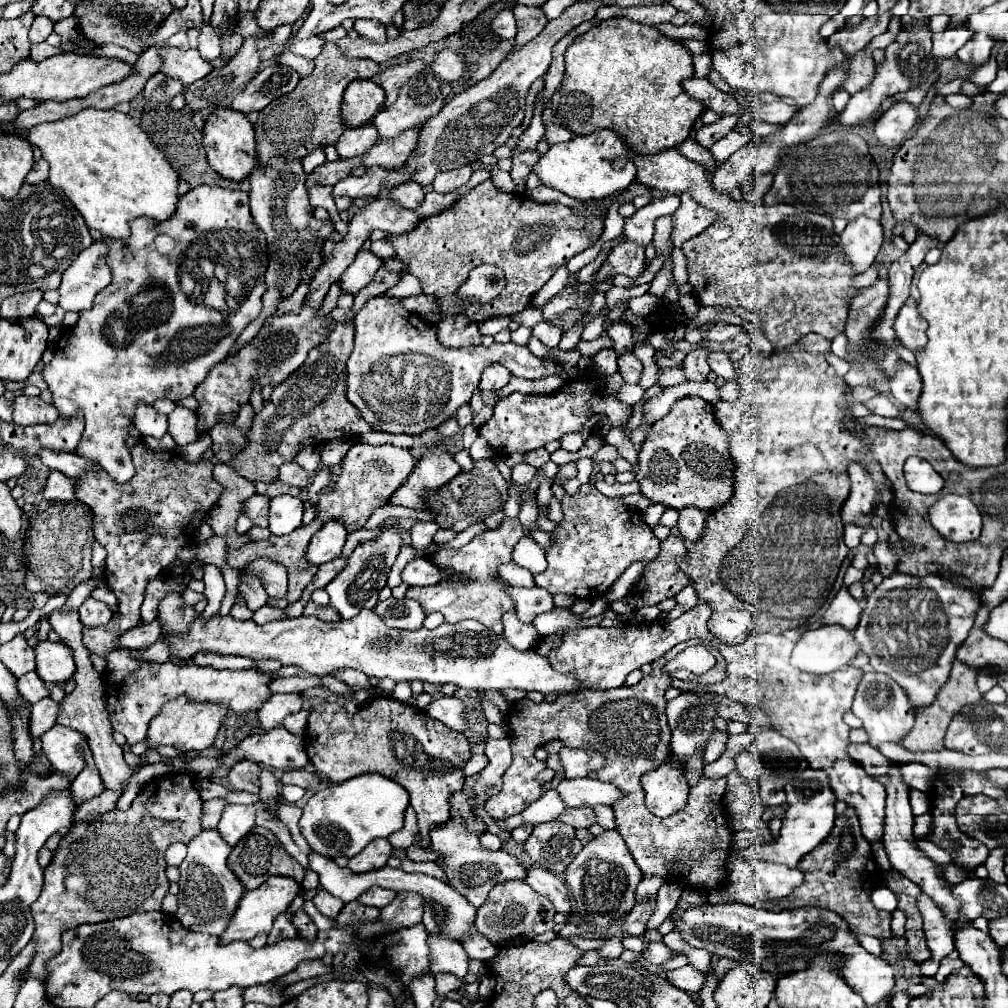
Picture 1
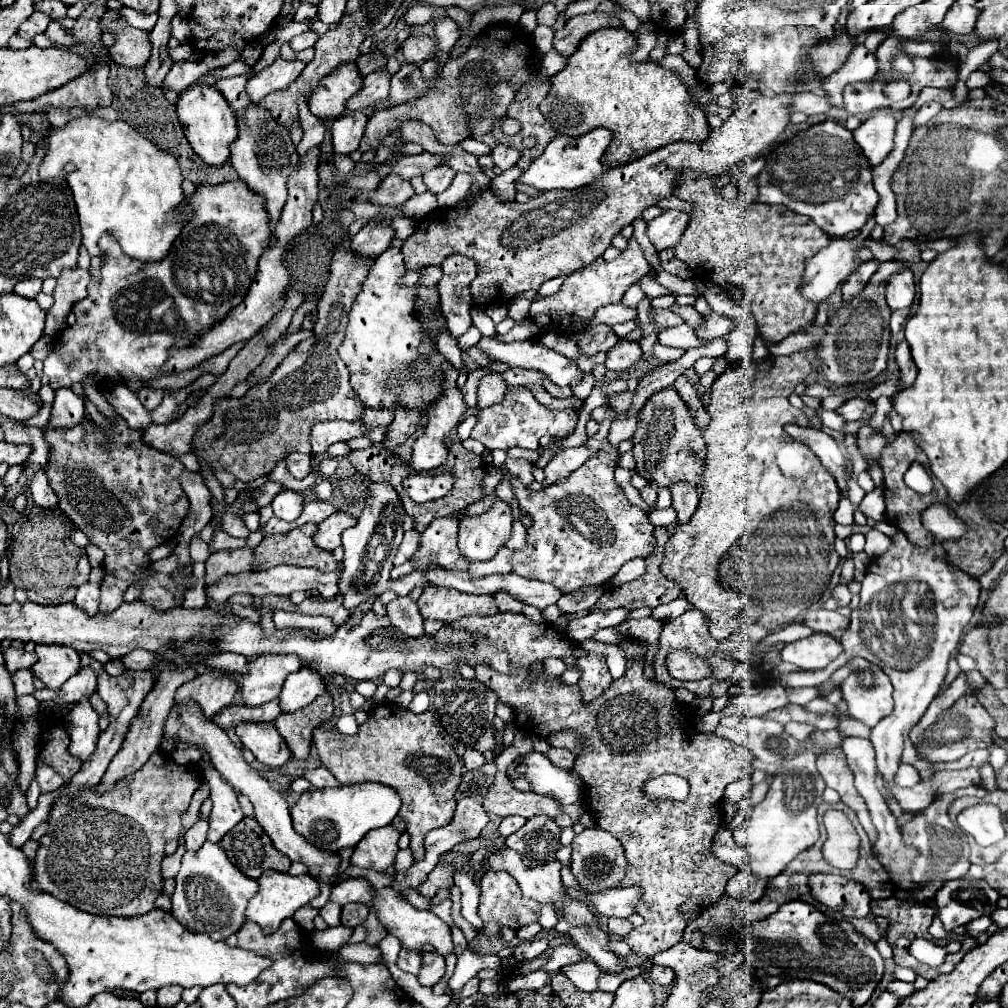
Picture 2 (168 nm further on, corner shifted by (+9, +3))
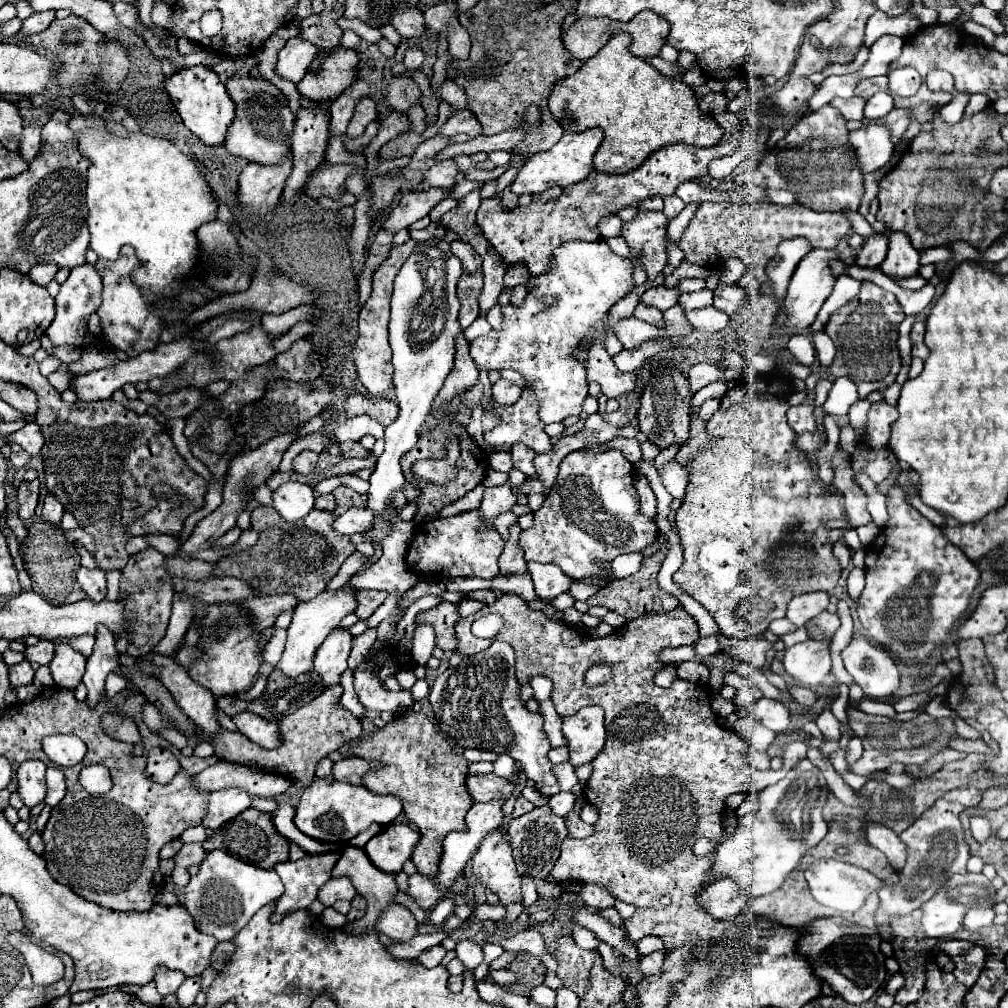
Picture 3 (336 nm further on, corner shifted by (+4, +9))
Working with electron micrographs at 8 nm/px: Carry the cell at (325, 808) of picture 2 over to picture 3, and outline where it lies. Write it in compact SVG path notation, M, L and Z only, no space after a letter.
M316 778L302 794L296 808L294 824L300 832L320 842L348 842L356 834L364 832L372 824L392 824L394 818L402 812L402 800L394 796L380 796L370 792L366 786L344 784L334 778Z

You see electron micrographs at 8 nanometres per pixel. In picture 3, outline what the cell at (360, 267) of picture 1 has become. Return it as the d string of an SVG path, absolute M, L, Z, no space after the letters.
M430 188L430 190L420 190L420 192L406 192L406 194L402 196L400 204L398 204L396 208L392 208L392 210L390 210L390 214L388 214L388 218L380 224L380 230L388 232L388 234L396 234L398 230L410 228L410 224L412 224L412 222L416 222L416 220L424 218L424 216L430 212L430 208L432 208L432 206L436 206L440 200L444 200L444 198L446 198L446 194L448 194L450 190L452 190L452 188L448 188L448 190Z

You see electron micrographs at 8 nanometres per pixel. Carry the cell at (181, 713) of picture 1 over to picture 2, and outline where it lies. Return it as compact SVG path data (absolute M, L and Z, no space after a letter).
M211 670L207 674L197 676L191 682L185 682L177 690L177 702L193 700L197 702L207 718L213 718L221 708L229 706L239 692L237 682L225 670Z

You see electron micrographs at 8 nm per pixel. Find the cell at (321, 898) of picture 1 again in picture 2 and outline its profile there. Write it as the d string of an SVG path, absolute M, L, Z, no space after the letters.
M327 902L327 904L321 908L319 914L323 916L323 920L325 920L329 926L339 926L339 924L341 924L341 906L335 904L335 902Z

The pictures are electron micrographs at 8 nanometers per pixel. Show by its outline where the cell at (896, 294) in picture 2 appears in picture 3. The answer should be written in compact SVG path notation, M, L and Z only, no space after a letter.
M892 232L888 242L888 256L880 264L880 270L892 280L906 280L916 276L920 262L918 252L910 244L910 238L904 232Z

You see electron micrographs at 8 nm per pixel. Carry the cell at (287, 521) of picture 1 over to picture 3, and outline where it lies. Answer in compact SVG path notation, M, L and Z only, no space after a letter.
M286 482L274 492L274 508L284 520L300 520L314 508L314 492L308 484Z

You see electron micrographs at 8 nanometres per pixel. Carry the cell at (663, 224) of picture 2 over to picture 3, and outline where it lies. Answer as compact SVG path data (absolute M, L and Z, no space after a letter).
M638 212L636 220L622 226L622 238L628 246L642 250L642 262L648 274L648 282L654 282L656 276L666 266L666 226L668 218L664 212Z

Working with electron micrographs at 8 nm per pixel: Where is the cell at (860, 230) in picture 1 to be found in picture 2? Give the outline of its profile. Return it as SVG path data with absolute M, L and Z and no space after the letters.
M837 238L815 256L807 258L805 272L801 276L801 296L811 300L815 306L827 300L855 270L857 258L851 238Z

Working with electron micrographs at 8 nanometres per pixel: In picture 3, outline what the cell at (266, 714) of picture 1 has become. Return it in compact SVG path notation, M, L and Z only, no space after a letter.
M336 628L328 634L322 646L316 650L310 674L316 674L324 688L338 686L342 672L348 668L348 656L352 648L352 636L344 628Z

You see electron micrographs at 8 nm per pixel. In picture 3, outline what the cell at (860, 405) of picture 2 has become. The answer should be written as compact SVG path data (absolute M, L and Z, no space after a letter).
M846 376L844 378L836 378L830 392L828 392L828 398L824 402L824 410L832 416L846 416L850 406L858 402L858 394L856 394L856 384L852 380L848 380Z

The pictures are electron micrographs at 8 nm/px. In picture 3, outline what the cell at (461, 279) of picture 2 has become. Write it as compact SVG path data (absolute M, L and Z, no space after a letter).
M454 240L450 248L452 248L452 254L462 260L462 274L458 280L458 300L462 308L460 308L458 320L460 320L460 328L464 330L478 318L478 294L482 290L482 256L468 242L462 242L462 240Z

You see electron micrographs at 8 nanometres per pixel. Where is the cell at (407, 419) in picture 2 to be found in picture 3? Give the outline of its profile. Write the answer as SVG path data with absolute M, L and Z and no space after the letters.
M430 238L426 242L416 244L414 252L394 278L394 292L390 300L390 346L394 352L394 388L400 414L384 430L386 448L378 458L378 464L368 480L368 508L374 514L372 528L362 532L368 542L382 544L388 532L392 532L392 524L400 520L400 512L408 504L404 496L404 476L400 468L400 458L404 452L414 448L418 434L430 414L430 406L438 390L442 388L444 378L452 370L454 338L460 332L460 302L456 298L456 280L460 278L460 272L462 262L450 252L450 246L444 240Z

